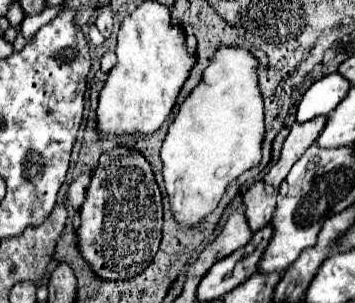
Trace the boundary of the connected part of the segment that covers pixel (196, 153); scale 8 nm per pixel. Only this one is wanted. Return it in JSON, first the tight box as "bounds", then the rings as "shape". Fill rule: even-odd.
{"bounds":[160,45,264,227],"shape":[[[220,45],[202,81],[180,105],[160,149],[164,187],[178,225],[196,227],[220,203],[230,181],[262,159],[264,97],[258,87],[258,59],[242,47]]]}

